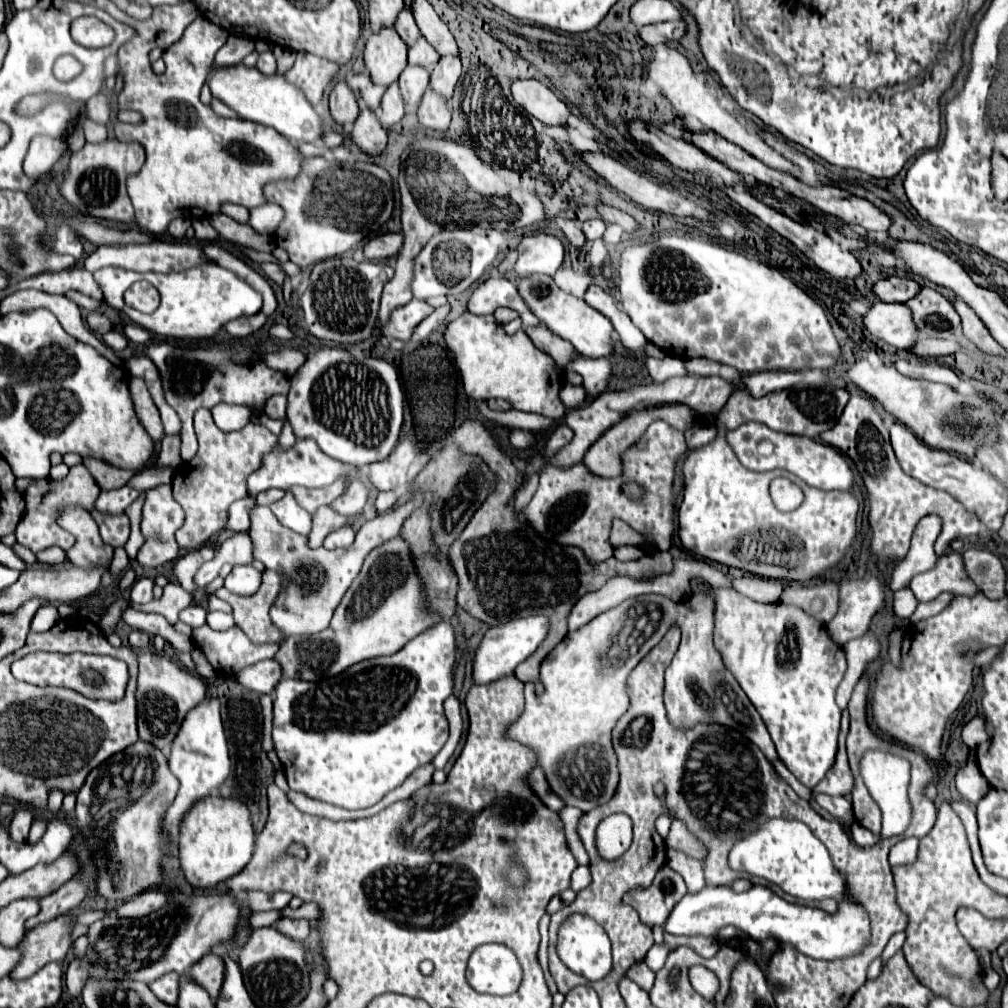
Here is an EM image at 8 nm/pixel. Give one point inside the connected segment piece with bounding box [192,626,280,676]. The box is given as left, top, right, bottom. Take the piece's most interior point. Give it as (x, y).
(229, 651)

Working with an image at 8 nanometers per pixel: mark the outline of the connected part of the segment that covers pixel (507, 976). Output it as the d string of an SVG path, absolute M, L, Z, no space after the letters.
M486 944L472 952L466 978L476 992L512 994L522 982L522 966L508 946Z

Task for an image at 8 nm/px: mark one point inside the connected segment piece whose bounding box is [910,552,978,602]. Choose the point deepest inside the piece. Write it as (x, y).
(948, 576)

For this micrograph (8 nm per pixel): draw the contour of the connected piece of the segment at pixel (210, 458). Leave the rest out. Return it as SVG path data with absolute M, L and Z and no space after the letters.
M200 408L194 414L194 428L198 436L198 454L176 468L172 480L174 500L182 506L186 520L176 532L176 542L182 550L194 550L206 544L228 522L228 508L232 502L246 498L246 478L258 470L262 458L276 446L276 436L258 424L248 424L238 432L222 432L208 408Z

